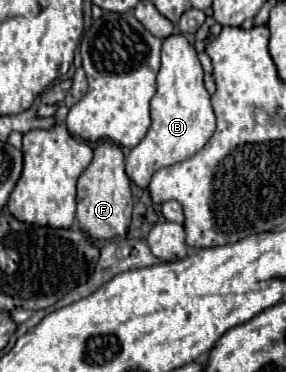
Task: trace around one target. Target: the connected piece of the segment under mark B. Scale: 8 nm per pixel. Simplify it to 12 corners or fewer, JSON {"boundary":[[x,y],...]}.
{"boundary":[[182,33],[162,41],[152,125],[126,157],[144,189],[216,131],[204,69]]}

